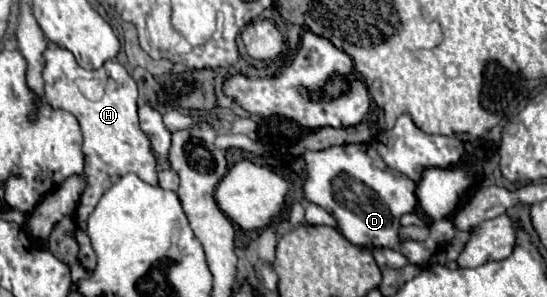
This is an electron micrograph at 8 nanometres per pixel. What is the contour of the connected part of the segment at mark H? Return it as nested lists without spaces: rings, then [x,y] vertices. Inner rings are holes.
[[[49,46],[45,52],[45,102],[53,108],[61,108],[65,112],[71,112],[83,130],[83,154],[85,154],[85,170],[81,172],[81,178],[85,180],[85,188],[79,196],[77,210],[73,216],[77,224],[75,238],[79,242],[79,262],[85,270],[93,270],[97,264],[95,252],[91,248],[89,236],[85,232],[87,218],[95,210],[99,198],[125,174],[133,172],[143,182],[157,186],[157,160],[151,150],[149,138],[139,128],[137,120],[137,84],[129,76],[129,72],[119,62],[107,62],[101,70],[83,70],[71,52],[59,46]],[[87,82],[99,82],[99,92],[85,92],[83,84]]]

